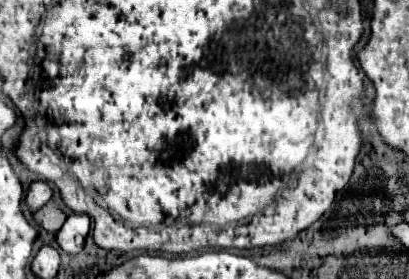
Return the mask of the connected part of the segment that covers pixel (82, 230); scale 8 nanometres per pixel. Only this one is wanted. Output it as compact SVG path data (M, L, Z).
M71 214L67 216L63 228L57 232L57 244L67 254L77 254L83 250L85 236L89 234L89 216L87 214Z

